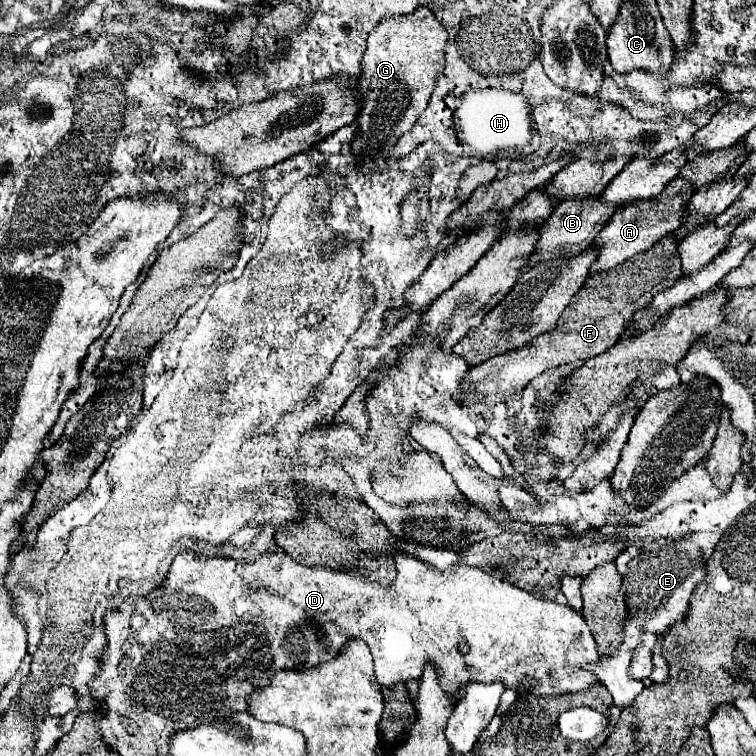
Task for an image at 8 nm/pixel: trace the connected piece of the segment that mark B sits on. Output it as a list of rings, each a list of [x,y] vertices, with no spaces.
[[[597,199],[561,201],[559,207],[555,207],[553,213],[547,217],[547,227],[539,231],[539,247],[535,247],[535,255],[531,255],[531,263],[527,263],[527,267],[539,265],[547,259],[571,259],[571,255],[585,251],[615,211],[615,207],[607,207]]]

